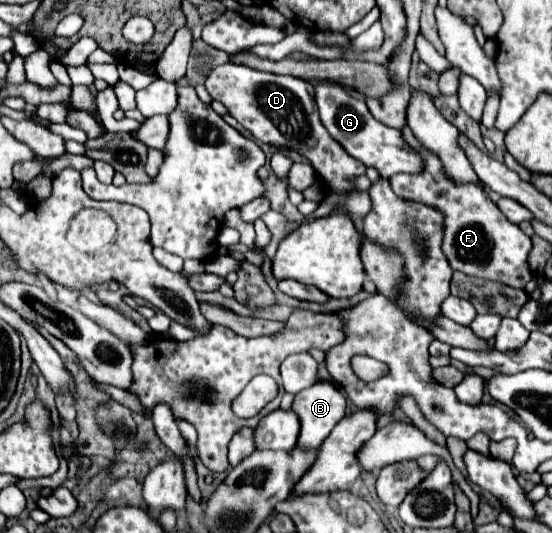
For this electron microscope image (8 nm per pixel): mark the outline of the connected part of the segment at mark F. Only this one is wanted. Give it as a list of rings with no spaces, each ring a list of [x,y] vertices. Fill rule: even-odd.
[[[407,126],[403,128],[403,136],[405,140],[409,140],[409,144],[415,150],[421,152],[425,160],[425,172],[419,176],[409,176],[409,174],[393,176],[389,178],[391,188],[397,196],[437,208],[445,216],[441,250],[451,270],[463,272],[467,276],[483,278],[483,280],[501,282],[511,288],[525,288],[525,284],[533,280],[533,272],[527,262],[529,252],[531,252],[531,238],[523,234],[517,224],[507,220],[507,216],[497,208],[497,204],[489,200],[483,186],[473,186],[473,184],[455,186],[443,174],[441,162],[431,152],[425,152],[425,148],[417,144],[417,140],[413,138]]]

